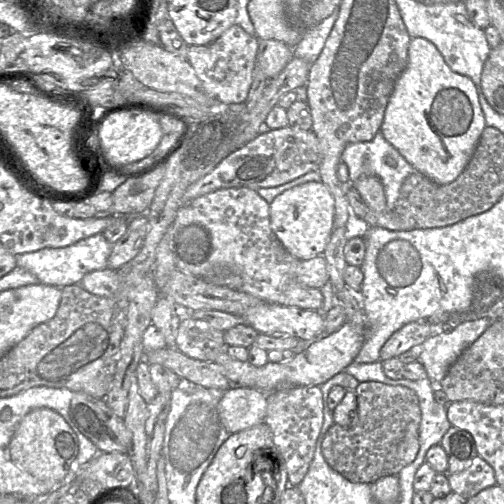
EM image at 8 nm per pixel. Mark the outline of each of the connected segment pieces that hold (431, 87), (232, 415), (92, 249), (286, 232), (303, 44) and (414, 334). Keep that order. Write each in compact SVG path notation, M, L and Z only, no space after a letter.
M411 38L406 68L385 109L381 126L384 138L416 171L437 185L446 185L466 168L485 127L474 82L451 70L431 41Z
M231 386L219 394L218 413L230 434L264 423L266 410L267 393L258 389Z
M97 233L66 247L42 248L16 255L17 266L34 274L40 283L62 288L66 285L78 284L91 271L107 268L112 245L102 233Z
M307 182L276 196L269 204L270 227L286 251L299 261L321 255L334 229L334 199L322 182Z
M339 8L317 26L304 32L299 43L293 48L294 56L309 64L314 63L322 52L325 42L337 20Z
M418 319L405 324L394 332L380 351L379 361L384 361L418 347L432 335L432 324L427 319Z

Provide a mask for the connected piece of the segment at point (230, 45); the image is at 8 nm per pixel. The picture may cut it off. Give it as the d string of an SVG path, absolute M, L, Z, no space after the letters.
M237 24L231 26L214 42L188 47L187 61L193 67L204 88L220 104L244 103L254 78L259 39L249 35Z

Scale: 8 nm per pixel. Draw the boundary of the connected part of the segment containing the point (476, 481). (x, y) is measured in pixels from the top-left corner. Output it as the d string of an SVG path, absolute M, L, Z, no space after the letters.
M479 455L463 471L448 477L452 491L462 496L464 500L497 483L494 469Z

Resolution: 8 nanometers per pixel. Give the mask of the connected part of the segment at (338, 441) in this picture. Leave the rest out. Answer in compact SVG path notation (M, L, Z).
M377 381L360 382L354 391L358 403L356 419L348 427L334 423L327 430L321 444L325 461L351 482L372 484L381 477L398 475L405 466L414 461L420 448L421 409L417 394L405 386L393 386Z

